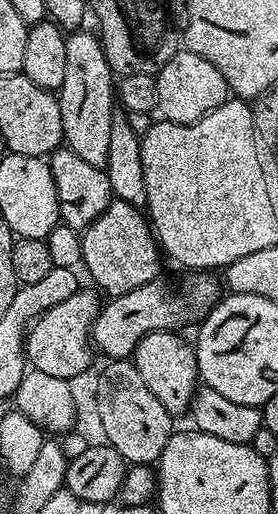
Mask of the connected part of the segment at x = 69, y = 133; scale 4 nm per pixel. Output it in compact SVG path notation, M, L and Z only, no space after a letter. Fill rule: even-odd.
M72 32L66 37L66 77L58 91L64 142L82 160L103 168L110 156L112 114L118 109L116 82L99 37L80 33L84 32Z

